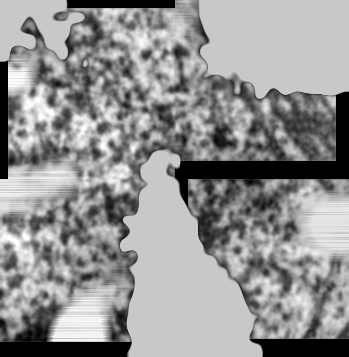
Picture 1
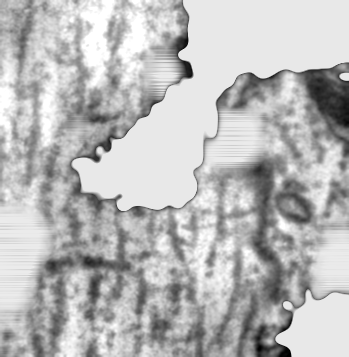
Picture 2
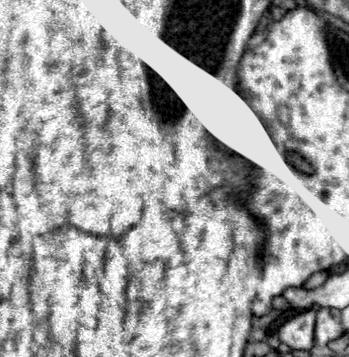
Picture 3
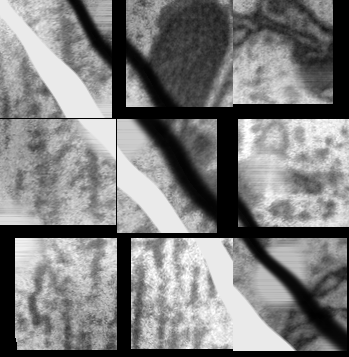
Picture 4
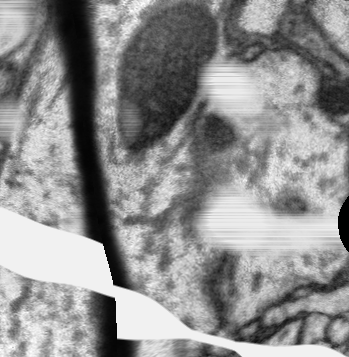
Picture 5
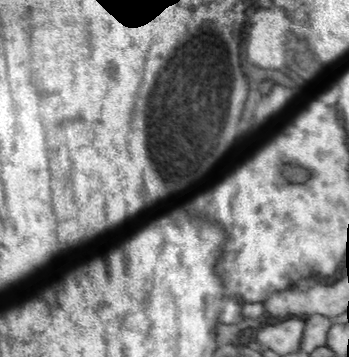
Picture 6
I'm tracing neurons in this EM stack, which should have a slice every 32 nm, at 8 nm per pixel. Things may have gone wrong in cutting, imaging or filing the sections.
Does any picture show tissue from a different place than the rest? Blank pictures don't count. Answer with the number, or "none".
1

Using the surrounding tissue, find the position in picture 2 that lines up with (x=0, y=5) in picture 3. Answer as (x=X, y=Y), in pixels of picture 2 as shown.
(x=10, y=35)

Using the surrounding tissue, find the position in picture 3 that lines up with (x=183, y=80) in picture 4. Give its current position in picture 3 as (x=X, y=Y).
(x=199, y=43)

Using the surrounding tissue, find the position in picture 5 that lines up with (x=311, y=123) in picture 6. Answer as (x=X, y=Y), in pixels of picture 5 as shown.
(x=323, y=145)

